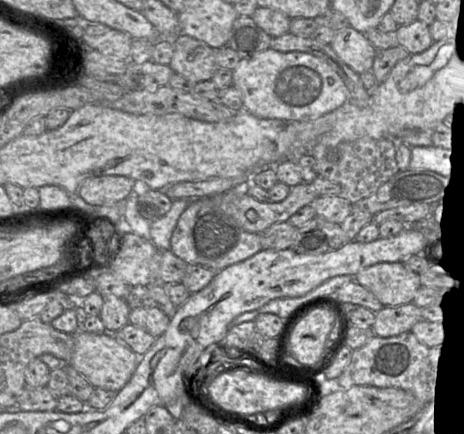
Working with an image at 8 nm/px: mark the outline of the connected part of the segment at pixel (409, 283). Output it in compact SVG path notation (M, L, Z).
M380 262L365 267L352 279L373 293L384 307L397 307L411 303L421 287L419 274L408 270L402 262Z

